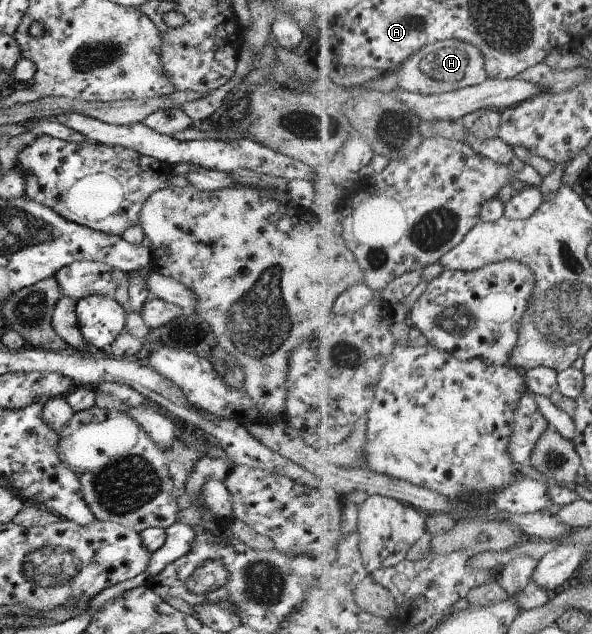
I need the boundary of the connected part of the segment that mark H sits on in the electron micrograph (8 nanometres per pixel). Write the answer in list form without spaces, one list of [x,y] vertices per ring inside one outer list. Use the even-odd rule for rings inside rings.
[[[444,39],[432,43],[432,46],[424,45],[420,52],[402,66],[398,74],[398,86],[411,93],[435,95],[479,85],[488,78],[490,76],[486,70],[485,56],[477,46],[462,40]]]

